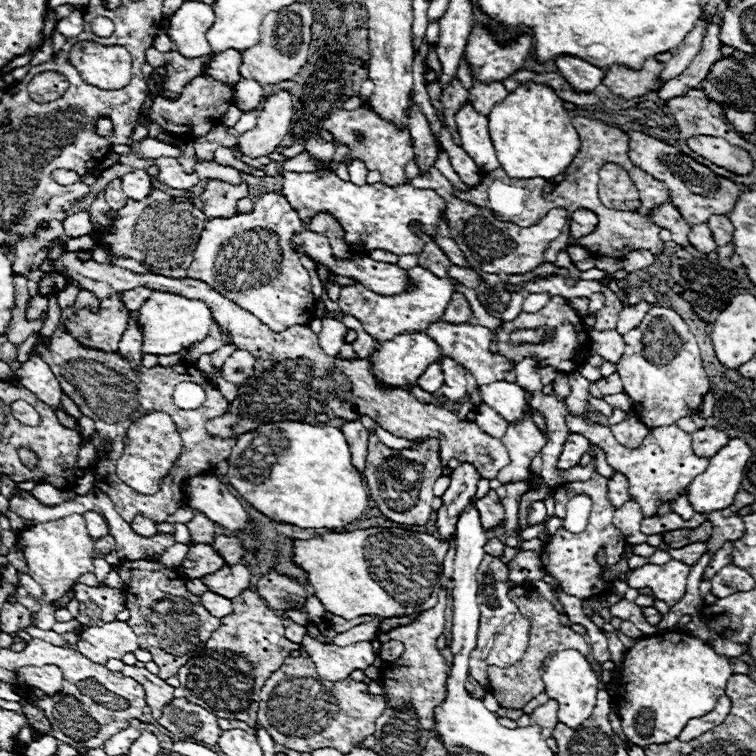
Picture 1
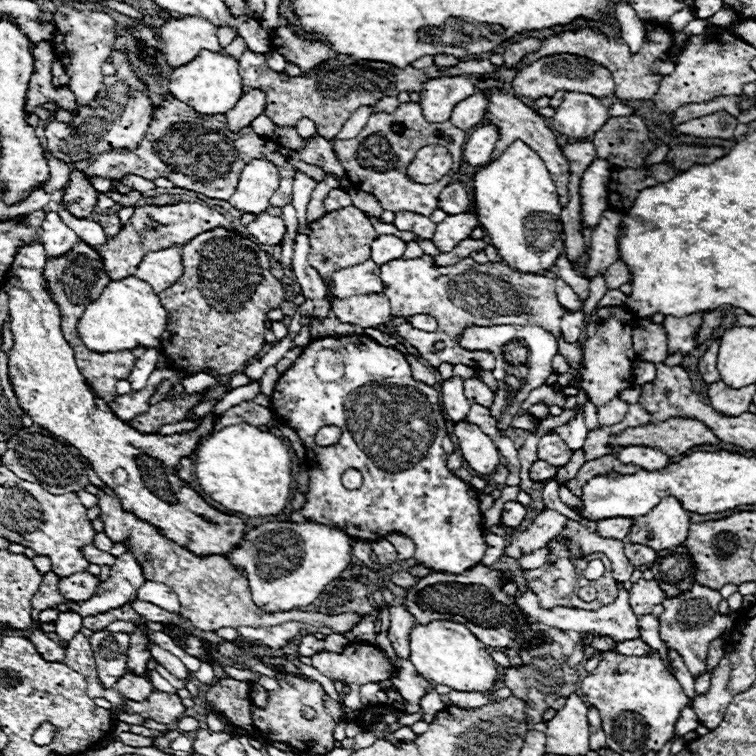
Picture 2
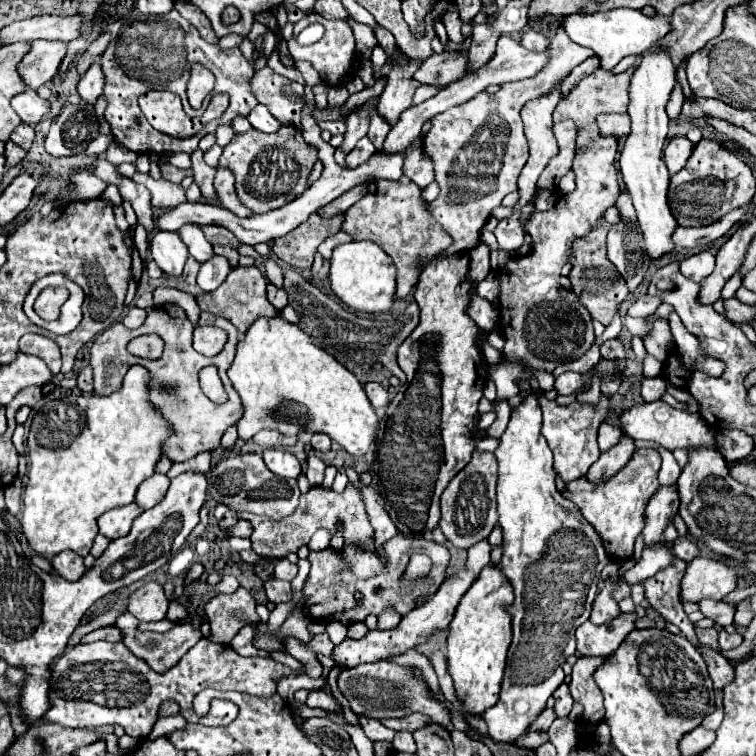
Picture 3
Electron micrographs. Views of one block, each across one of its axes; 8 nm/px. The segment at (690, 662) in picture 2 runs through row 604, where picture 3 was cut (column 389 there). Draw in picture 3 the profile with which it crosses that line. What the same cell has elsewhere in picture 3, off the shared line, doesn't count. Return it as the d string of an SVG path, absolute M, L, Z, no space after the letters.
M382 660L374 664L358 664L358 668L344 670L339 675L337 683L356 714L382 720L382 718L406 718L414 712L420 712L440 722L448 732L454 730L450 722L450 712L432 698L432 692L424 676L422 674L414 676L414 668L404 668L404 666L396 666L392 662L382 662Z

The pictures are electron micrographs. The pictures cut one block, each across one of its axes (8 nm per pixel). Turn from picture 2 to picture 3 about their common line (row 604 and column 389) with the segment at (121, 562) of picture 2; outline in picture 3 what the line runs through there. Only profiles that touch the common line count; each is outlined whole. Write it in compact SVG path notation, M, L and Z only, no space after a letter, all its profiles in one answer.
M408 58L408 64L404 68L392 66L388 78L386 78L386 88L380 96L380 114L394 126L394 120L412 104L414 90L420 86L414 80L414 72L420 68L422 62Z

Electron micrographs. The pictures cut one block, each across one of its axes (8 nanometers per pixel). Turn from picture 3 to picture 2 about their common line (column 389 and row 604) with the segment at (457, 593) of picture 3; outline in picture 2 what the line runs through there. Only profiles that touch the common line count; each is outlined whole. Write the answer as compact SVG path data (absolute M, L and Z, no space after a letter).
M640 578L630 588L630 606L634 614L650 614L656 604L662 604L666 594L660 590L656 580L644 580Z

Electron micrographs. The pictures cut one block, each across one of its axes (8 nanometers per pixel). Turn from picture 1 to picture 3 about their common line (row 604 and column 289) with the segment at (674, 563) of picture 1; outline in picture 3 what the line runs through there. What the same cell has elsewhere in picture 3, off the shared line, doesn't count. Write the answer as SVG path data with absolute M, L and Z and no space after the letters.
M202 638L182 656L174 668L164 674L154 672L122 642L88 642L74 646L54 662L54 676L50 686L52 708L46 712L44 720L70 728L120 724L128 736L146 738L160 716L162 702L166 700L174 700L180 706L180 714L188 722L194 722L192 700L204 688L236 690L252 696L272 696L276 694L278 680L288 674L302 674L302 670L292 672L288 666L278 664L272 658L244 658L232 646L214 644L208 638Z

